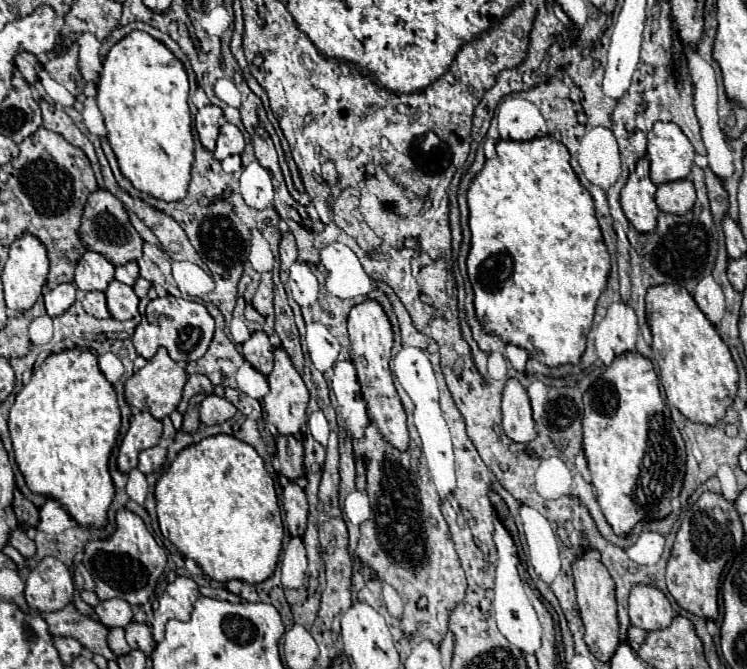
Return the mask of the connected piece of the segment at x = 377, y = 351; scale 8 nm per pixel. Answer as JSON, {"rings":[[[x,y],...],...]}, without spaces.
{"rings":[[[365,300],[351,308],[347,326],[349,326],[349,338],[351,338],[351,360],[357,368],[357,378],[361,384],[363,400],[367,402],[369,418],[379,426],[385,440],[389,440],[399,450],[407,450],[409,448],[407,418],[405,418],[405,410],[401,406],[399,394],[393,386],[393,374],[389,370],[391,348],[393,348],[391,322],[377,300]]]}

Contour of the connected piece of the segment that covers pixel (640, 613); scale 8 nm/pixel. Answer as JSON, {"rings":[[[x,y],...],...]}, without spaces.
{"rings":[[[635,584],[629,594],[629,618],[643,630],[659,630],[671,624],[675,612],[669,598],[653,584]]]}

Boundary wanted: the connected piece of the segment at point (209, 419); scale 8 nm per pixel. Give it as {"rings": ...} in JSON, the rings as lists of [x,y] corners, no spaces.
{"rings":[[[215,394],[207,396],[203,402],[201,402],[201,408],[199,408],[199,414],[201,414],[201,422],[207,424],[207,426],[213,426],[213,424],[221,424],[225,420],[229,420],[231,416],[235,416],[237,408],[225,400],[225,398],[219,398]]]}

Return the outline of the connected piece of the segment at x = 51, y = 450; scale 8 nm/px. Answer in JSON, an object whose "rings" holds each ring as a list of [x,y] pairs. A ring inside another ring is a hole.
{"rings":[[[69,348],[49,354],[39,366],[33,368],[29,382],[17,394],[9,414],[9,432],[13,440],[15,462],[25,476],[29,490],[33,494],[43,494],[59,500],[77,524],[95,528],[103,528],[107,524],[107,510],[115,494],[107,462],[111,448],[117,442],[119,426],[121,414],[115,388],[99,370],[97,352],[91,352],[91,348]]]}

